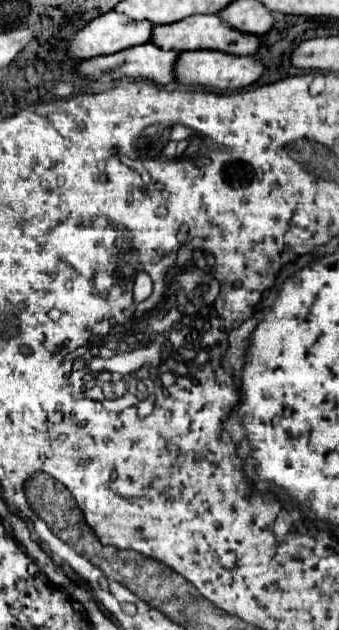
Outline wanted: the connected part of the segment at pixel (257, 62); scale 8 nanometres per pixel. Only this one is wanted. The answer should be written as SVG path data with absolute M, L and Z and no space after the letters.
M192 50L182 52L176 62L176 82L178 84L200 84L218 90L242 90L262 78L266 66L260 56L232 56L218 50Z

